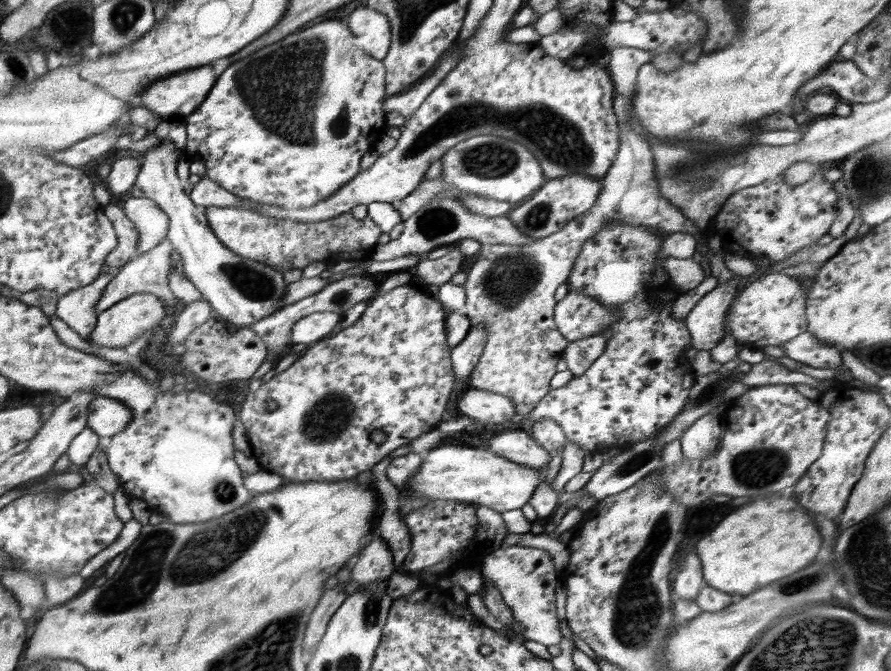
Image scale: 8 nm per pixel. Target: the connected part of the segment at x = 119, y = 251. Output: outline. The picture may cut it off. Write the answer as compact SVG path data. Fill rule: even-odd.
M106 205L105 213L112 221L118 240L117 246L110 251L108 264L110 267L122 267L138 254L140 233L137 226L126 216L123 208L117 205Z

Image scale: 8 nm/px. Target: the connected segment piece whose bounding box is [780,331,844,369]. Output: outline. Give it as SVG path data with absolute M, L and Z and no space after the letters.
M810 331L798 334L796 338L788 340L780 346L786 352L788 358L800 361L814 368L844 367L840 349L826 343L820 343L818 337Z

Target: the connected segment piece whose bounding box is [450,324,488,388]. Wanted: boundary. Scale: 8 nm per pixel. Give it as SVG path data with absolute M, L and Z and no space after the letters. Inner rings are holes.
M478 324L470 328L468 336L458 344L456 348L451 349L450 358L452 360L452 372L454 372L454 381L456 384L463 384L468 387L468 380L478 364L482 351L485 349L488 335L486 324Z

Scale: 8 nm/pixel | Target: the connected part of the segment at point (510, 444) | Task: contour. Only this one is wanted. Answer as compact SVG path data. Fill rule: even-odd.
M504 432L490 440L492 452L526 468L547 468L551 461L549 453L530 438L526 432Z

